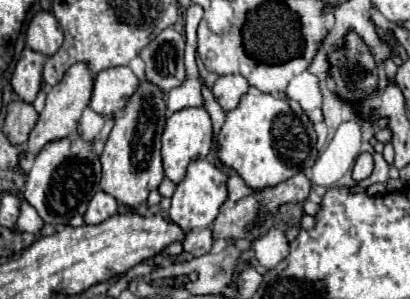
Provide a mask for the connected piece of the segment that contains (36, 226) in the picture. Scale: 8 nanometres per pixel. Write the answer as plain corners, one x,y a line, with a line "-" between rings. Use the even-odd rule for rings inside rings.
24,198
20,200
20,216
18,216
16,228
22,232
32,232
32,234
36,234
42,228
42,220
38,212

